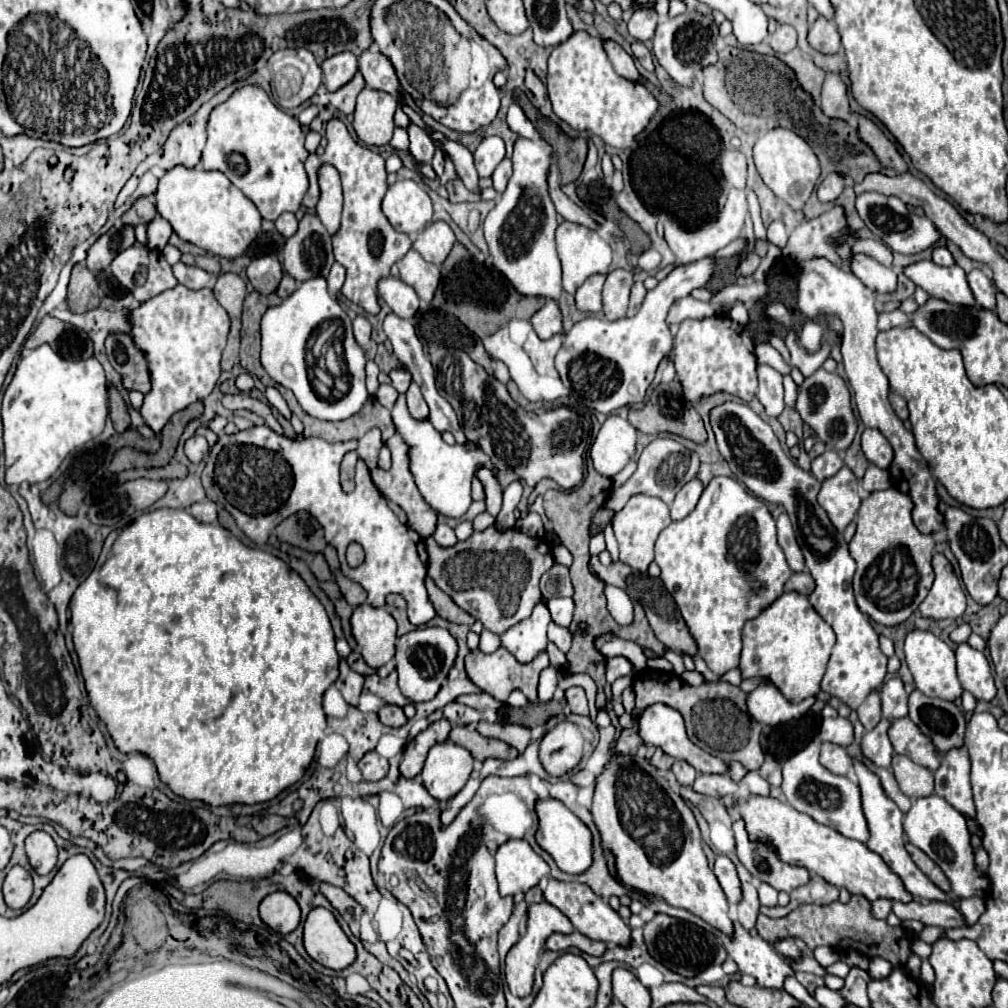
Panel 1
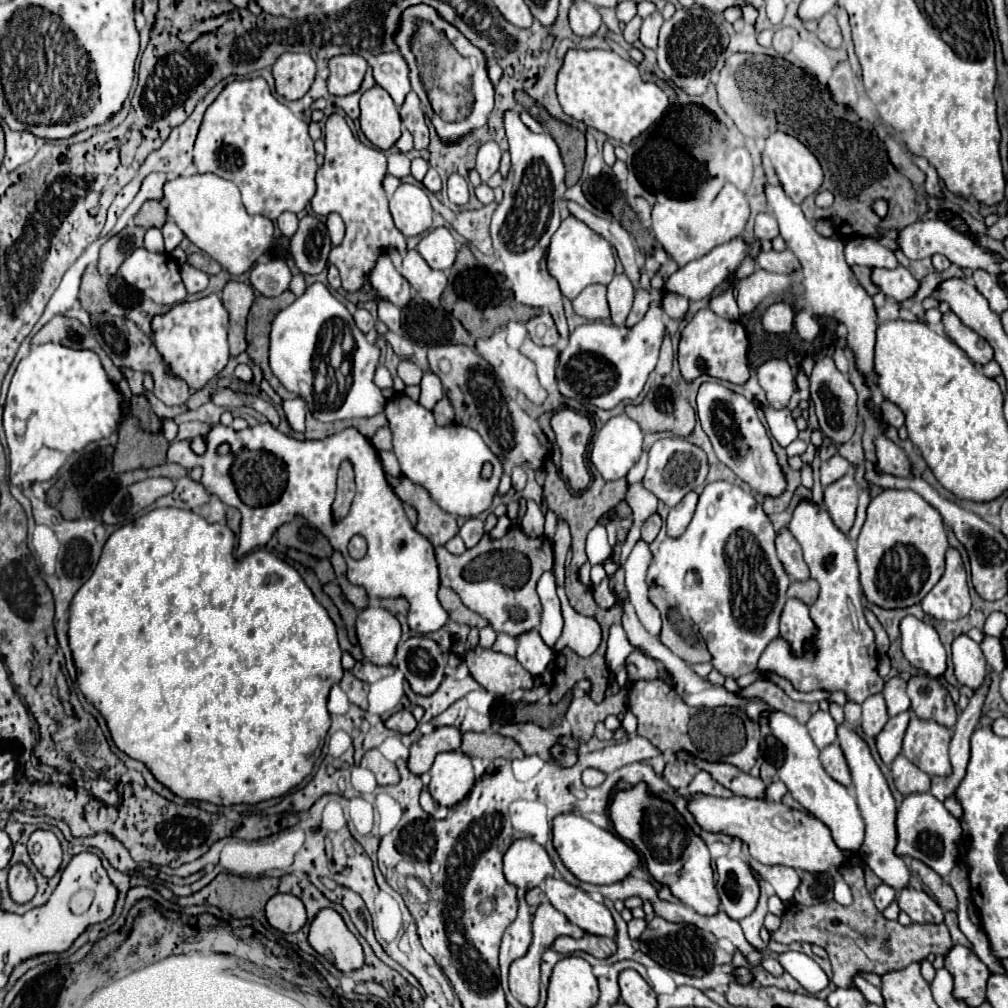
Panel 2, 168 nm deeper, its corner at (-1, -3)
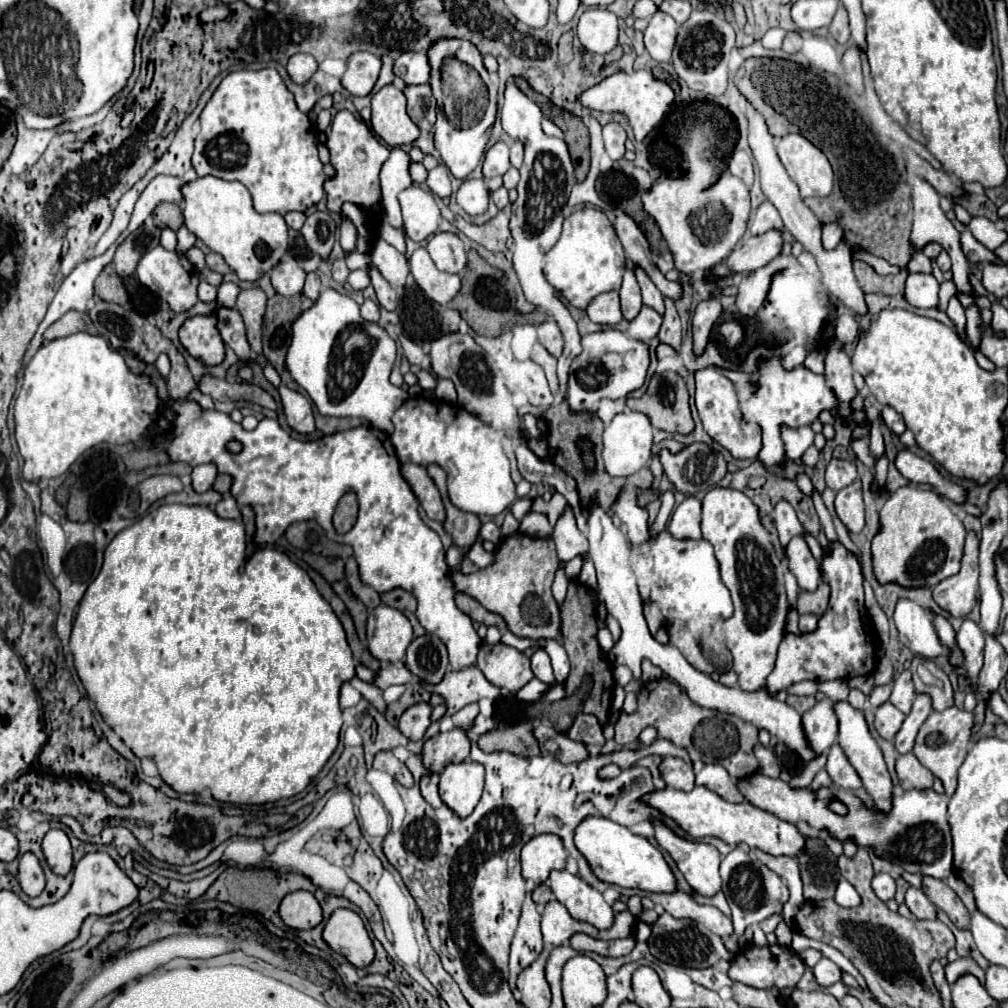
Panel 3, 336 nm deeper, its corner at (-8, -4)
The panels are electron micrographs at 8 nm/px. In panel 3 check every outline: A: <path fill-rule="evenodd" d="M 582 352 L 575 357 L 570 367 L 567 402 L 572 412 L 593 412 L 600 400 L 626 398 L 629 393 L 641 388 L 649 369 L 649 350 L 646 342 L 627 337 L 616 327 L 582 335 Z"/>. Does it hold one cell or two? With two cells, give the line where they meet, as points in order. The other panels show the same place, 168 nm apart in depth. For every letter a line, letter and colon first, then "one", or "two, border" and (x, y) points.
A: one

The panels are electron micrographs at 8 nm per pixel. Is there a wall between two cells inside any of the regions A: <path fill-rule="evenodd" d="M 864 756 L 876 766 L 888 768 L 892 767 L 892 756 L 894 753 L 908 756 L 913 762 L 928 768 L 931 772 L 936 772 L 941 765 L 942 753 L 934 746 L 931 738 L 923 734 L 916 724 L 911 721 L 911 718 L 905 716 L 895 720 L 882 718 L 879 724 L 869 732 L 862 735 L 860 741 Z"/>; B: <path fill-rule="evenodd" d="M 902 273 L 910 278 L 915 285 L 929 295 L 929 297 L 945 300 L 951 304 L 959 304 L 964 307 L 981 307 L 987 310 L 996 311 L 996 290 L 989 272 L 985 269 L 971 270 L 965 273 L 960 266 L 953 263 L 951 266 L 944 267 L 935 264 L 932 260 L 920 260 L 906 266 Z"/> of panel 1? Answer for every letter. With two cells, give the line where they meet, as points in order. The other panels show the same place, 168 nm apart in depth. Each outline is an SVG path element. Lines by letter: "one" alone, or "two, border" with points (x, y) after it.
A: two, border (892, 720), (887, 735), (894, 752)
B: two, border (966, 273), (966, 282), (978, 306)

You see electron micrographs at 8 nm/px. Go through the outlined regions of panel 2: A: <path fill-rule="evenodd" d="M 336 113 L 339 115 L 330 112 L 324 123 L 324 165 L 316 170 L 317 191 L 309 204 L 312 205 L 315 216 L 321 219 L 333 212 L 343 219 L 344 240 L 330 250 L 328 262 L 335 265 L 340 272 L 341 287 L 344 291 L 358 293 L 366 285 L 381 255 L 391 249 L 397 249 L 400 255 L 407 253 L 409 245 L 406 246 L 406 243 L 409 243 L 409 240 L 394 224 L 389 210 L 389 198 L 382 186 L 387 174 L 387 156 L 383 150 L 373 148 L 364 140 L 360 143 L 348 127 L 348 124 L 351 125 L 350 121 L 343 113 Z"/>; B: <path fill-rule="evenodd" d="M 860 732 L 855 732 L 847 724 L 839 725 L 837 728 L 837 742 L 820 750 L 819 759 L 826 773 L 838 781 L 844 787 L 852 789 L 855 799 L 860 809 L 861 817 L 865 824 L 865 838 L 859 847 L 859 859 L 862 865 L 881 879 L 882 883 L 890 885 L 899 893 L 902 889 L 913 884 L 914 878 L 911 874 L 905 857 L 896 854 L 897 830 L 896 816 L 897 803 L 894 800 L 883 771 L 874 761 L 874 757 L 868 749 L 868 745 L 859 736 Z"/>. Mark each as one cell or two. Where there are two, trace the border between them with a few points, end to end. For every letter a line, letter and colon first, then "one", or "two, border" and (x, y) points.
A: one
B: two, border (837, 742), (849, 768), (852, 788)

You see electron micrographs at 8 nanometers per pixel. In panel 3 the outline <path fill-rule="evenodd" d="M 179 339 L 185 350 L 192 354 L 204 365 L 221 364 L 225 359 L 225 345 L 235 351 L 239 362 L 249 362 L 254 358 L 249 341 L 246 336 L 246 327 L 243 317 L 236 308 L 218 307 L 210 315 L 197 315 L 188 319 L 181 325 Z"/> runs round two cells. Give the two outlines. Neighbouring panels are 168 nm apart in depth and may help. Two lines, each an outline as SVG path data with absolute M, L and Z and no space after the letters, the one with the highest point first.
M218 307L217 331L224 340L224 345L232 348L239 362L249 362L254 358L249 341L246 336L246 327L243 317L236 308Z
M216 313L197 315L181 325L179 339L185 350L204 365L221 364L225 359L224 340L217 331Z

